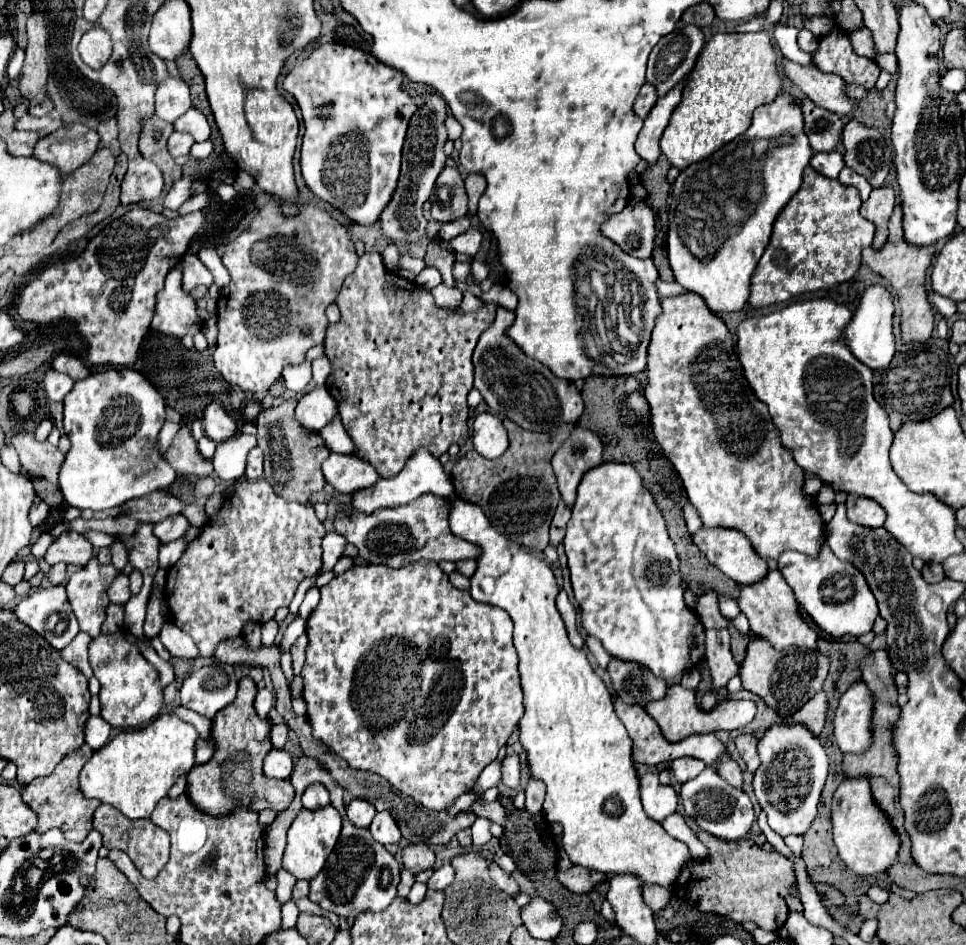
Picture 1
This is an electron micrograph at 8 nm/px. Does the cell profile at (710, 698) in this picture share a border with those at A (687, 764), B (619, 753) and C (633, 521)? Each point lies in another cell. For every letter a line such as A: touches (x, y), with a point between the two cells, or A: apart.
A: apart
B: apart
C: touches (705, 644)

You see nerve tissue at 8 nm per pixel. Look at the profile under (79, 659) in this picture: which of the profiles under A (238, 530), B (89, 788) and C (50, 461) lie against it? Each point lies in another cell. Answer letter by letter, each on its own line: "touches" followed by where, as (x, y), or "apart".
A: apart
B: apart
C: apart

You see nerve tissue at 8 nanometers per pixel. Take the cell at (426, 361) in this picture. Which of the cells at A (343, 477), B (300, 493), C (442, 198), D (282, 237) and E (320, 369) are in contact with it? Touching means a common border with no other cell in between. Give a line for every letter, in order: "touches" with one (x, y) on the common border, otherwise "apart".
A: touches (367, 464)
B: apart
C: apart
D: touches (345, 279)
E: touches (329, 366)

